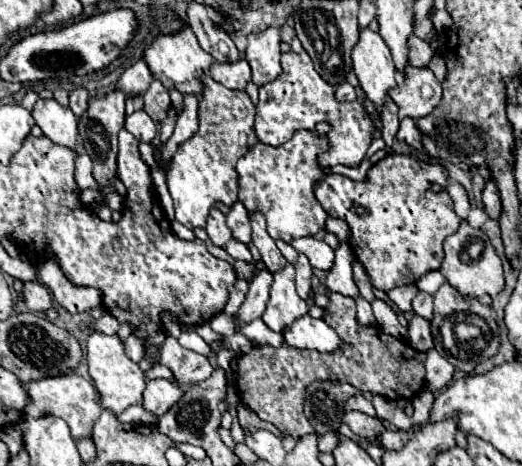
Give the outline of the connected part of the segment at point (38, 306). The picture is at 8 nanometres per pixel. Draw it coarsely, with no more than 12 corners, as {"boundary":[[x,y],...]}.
{"boundary":[[24,283],[18,293],[28,311],[46,311],[54,305],[42,283]]}

